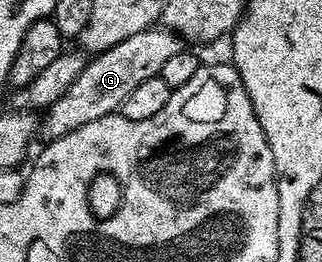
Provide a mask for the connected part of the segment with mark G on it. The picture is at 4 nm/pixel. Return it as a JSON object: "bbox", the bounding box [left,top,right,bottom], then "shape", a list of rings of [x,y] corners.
{"bbox":[40,25,180,140],"shape":[[[161,25],[149,27],[144,33],[136,33],[133,37],[128,37],[128,41],[120,41],[120,45],[112,45],[112,49],[95,54],[92,63],[87,62],[82,68],[82,73],[78,80],[72,85],[72,89],[56,101],[45,116],[41,124],[40,131],[47,140],[59,139],[62,135],[72,133],[74,129],[80,129],[82,125],[88,125],[90,121],[96,121],[105,115],[113,115],[121,112],[124,101],[128,101],[129,95],[142,84],[148,81],[148,77],[161,75],[164,65],[172,58],[172,53],[180,49],[180,40],[172,31],[167,31]]]}

